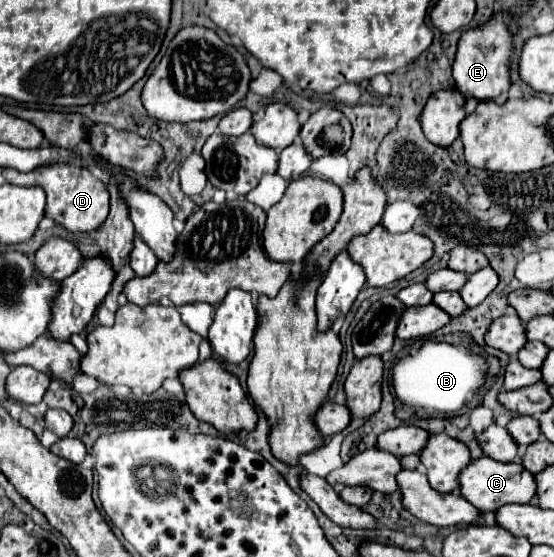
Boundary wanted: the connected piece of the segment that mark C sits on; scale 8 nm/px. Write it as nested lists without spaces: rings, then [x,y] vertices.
[[[482,456],[474,462],[470,462],[470,466],[466,466],[466,470],[462,470],[460,474],[460,494],[464,498],[468,498],[478,510],[488,512],[488,510],[498,510],[504,504],[514,504],[514,502],[532,502],[538,494],[536,490],[536,476],[530,474],[522,464],[518,462],[498,462],[494,458]]]

